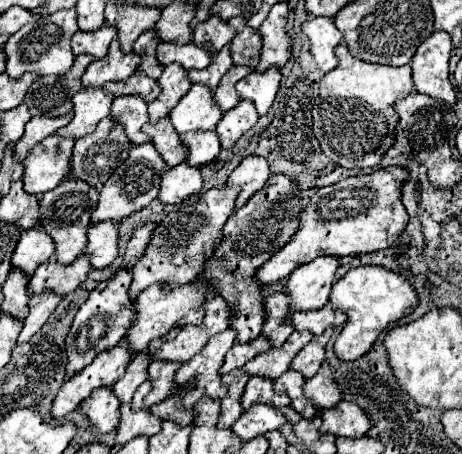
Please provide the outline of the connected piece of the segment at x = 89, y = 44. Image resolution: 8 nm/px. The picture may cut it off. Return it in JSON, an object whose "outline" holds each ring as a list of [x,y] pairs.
{"outline":[[[102,26],[96,32],[76,32],[72,36],[72,52],[74,56],[90,54],[94,60],[100,60],[106,56],[110,42],[116,38],[114,26]]]}

